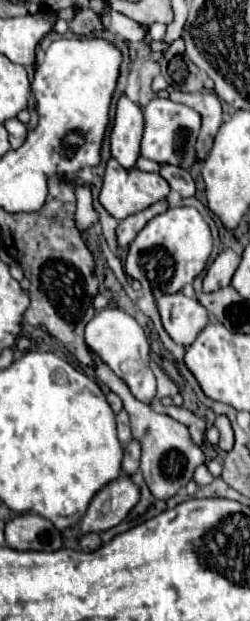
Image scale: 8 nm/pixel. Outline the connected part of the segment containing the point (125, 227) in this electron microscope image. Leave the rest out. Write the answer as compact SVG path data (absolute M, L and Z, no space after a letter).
M158 201L158 203L150 205L148 209L144 209L144 211L140 211L140 213L134 213L134 215L122 219L122 221L118 223L118 229L116 229L118 249L124 251L124 249L130 245L130 241L134 239L134 235L138 235L138 231L140 231L154 215L158 215L158 213L162 213L162 211L166 211L166 201Z

